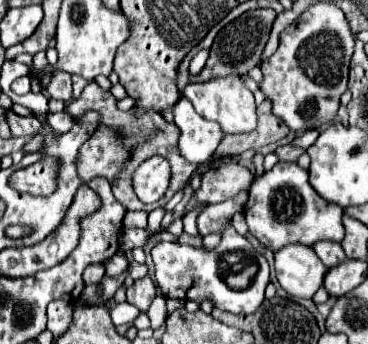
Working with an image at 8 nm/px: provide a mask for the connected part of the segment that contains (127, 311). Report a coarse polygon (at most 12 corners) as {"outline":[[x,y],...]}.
{"outline":[[108,298],[104,304],[110,310],[116,326],[134,322],[140,314],[128,302]]}

